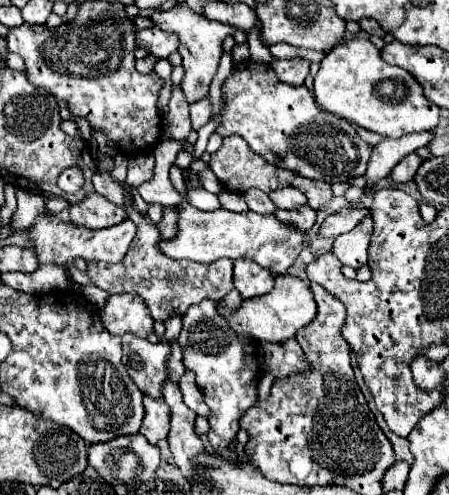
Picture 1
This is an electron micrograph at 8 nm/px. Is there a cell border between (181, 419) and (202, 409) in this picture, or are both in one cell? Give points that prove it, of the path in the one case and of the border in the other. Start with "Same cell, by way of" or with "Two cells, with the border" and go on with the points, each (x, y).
Two cells, with the border (186, 367), (182, 378), (179, 380), (179, 386), (185, 405), (192, 409), (199, 417)

